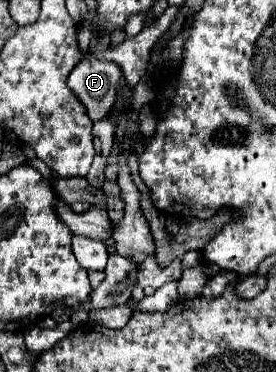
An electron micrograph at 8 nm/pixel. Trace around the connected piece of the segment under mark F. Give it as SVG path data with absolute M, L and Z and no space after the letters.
M87 57L71 71L71 75L67 79L67 85L75 93L75 97L85 105L89 119L91 121L101 121L101 119L109 119L111 111L115 109L117 89L121 87L121 79L123 79L123 73L121 73L121 67L117 63Z

